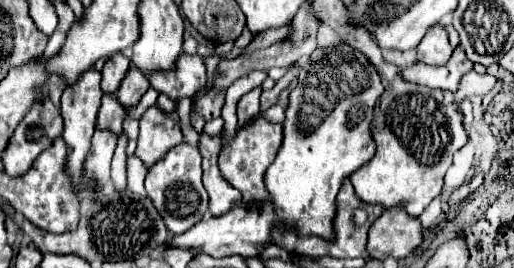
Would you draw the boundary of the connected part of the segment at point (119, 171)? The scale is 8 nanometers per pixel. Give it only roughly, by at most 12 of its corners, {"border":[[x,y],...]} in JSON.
{"border":[[122,133],[112,159],[112,183],[126,187],[126,135]]}

